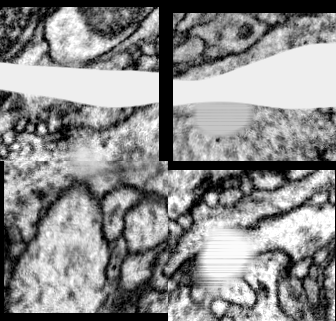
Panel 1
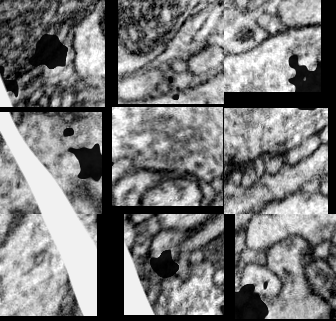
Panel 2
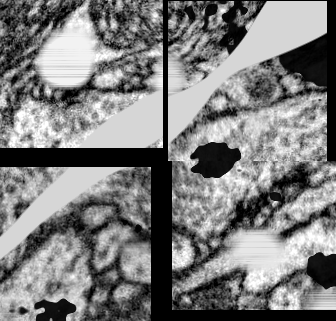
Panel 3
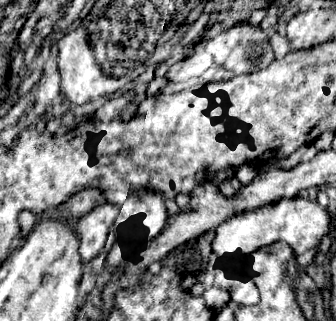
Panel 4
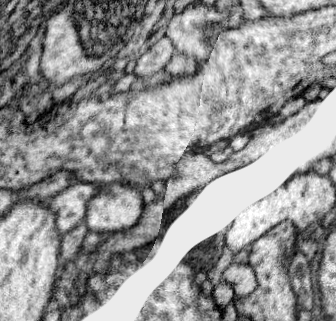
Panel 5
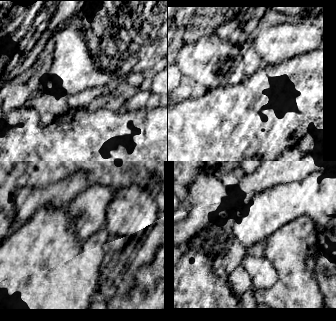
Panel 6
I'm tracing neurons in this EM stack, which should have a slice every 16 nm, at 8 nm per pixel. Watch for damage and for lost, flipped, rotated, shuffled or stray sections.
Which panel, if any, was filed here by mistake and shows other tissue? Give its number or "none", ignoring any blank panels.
none

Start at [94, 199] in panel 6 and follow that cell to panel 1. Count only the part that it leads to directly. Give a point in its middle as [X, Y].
[114, 206]

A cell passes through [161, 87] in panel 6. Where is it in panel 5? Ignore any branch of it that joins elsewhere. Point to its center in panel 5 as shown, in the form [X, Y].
[160, 56]

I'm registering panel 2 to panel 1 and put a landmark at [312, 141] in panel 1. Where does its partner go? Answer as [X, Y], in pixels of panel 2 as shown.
[313, 115]

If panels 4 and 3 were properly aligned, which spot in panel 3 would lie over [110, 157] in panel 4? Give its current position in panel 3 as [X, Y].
[124, 176]

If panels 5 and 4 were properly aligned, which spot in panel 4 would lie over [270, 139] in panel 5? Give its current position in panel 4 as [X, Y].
[279, 180]

